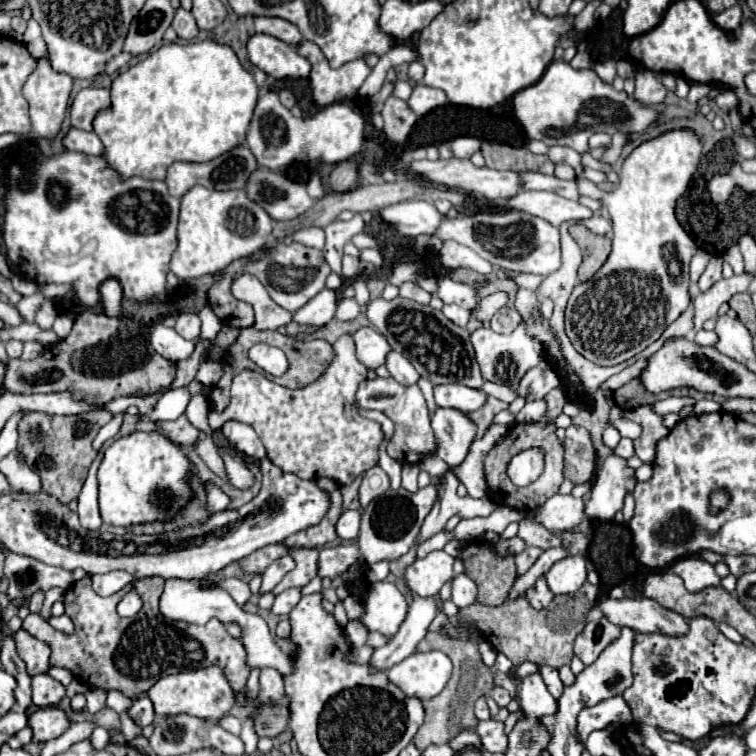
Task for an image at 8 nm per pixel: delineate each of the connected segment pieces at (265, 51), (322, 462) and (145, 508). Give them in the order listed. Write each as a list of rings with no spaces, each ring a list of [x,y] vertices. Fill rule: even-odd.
[[[254,34],[248,40],[248,58],[276,80],[306,78],[310,74],[310,62],[304,60],[294,46],[268,34]]]
[[[352,334],[340,336],[332,348],[334,358],[324,374],[298,390],[278,386],[254,370],[242,370],[234,376],[228,408],[220,414],[210,410],[210,428],[220,430],[228,420],[250,424],[264,442],[270,462],[282,472],[292,472],[304,480],[328,476],[342,486],[350,484],[352,478],[378,464],[378,446],[384,440],[384,432],[380,424],[362,418],[356,408],[356,388],[368,370],[356,358]]]
[[[134,432],[114,440],[98,466],[100,516],[104,524],[130,526],[172,518],[184,504],[188,488],[188,458],[162,432]]]

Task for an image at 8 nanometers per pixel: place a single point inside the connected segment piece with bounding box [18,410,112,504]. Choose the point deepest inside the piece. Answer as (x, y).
(61, 457)

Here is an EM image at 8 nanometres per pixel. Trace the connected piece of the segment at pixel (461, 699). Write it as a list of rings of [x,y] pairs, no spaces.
[[[428,632],[428,636],[418,644],[416,650],[418,652],[442,650],[454,662],[454,674],[452,674],[448,686],[438,696],[434,696],[432,700],[426,700],[424,702],[426,720],[424,720],[422,728],[416,732],[416,736],[414,736],[414,744],[418,746],[418,750],[424,750],[430,744],[446,744],[456,734],[460,734],[462,730],[472,728],[476,724],[474,702],[480,696],[486,696],[494,688],[494,684],[492,684],[492,670],[482,662],[480,652],[478,652],[478,646],[472,644],[472,642],[460,642],[456,638],[448,638],[448,636],[442,636],[438,632]]]

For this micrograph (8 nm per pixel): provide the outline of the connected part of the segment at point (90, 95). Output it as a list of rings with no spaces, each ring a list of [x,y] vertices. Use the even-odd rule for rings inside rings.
[[[84,88],[76,94],[70,116],[72,116],[72,126],[80,130],[94,130],[92,122],[96,118],[96,112],[110,108],[110,90],[106,88]]]

